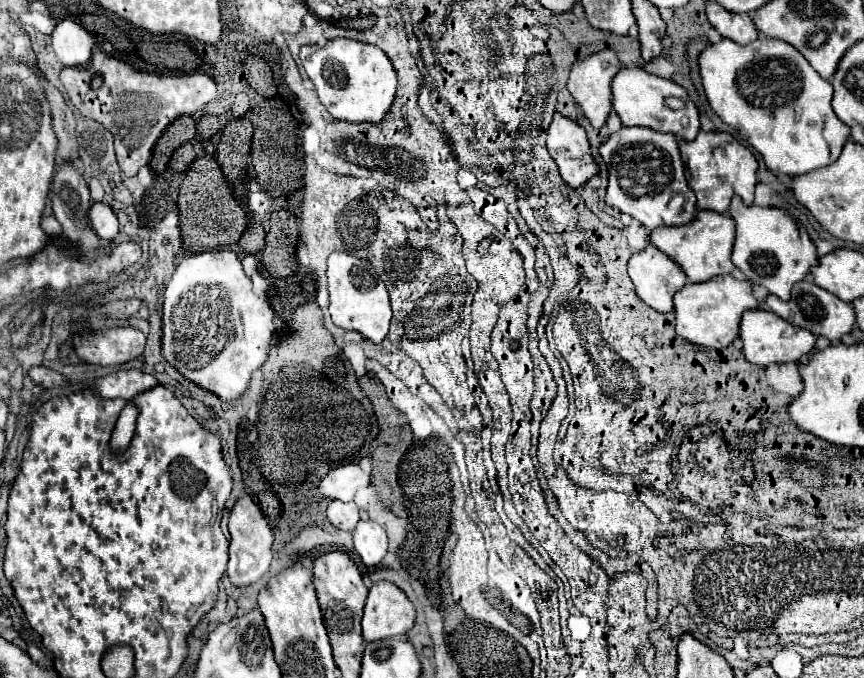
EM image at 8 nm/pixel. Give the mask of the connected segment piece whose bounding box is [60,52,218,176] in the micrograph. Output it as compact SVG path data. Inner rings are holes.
M94 52L90 68L62 68L60 82L66 88L70 104L84 118L98 120L108 132L112 132L118 166L126 176L134 176L140 166L148 164L154 142L170 122L174 122L182 114L194 116L206 104L210 104L218 94L216 82L202 72L184 74L184 76L158 76L158 74L138 72L126 62L110 58L104 52ZM92 74L100 74L104 78L104 86L96 92L92 92L88 86Z

